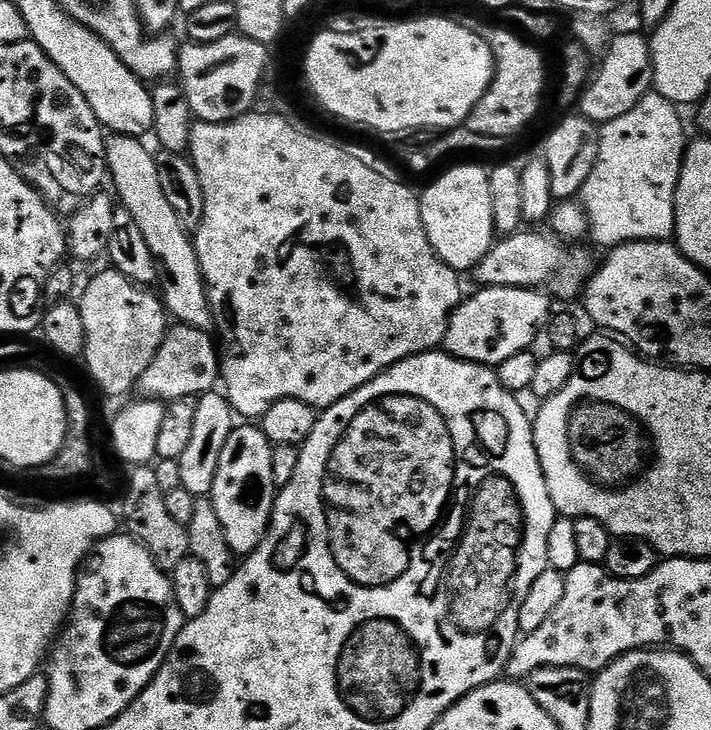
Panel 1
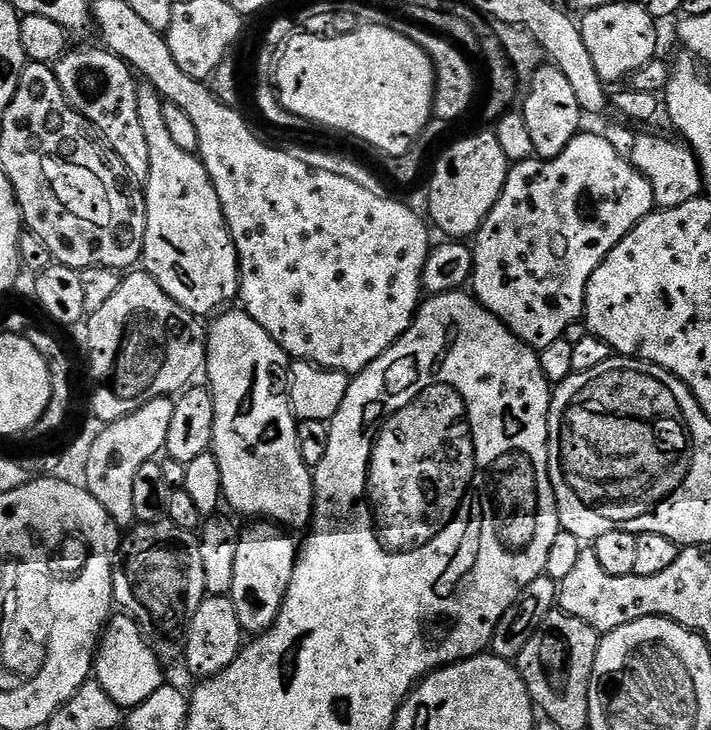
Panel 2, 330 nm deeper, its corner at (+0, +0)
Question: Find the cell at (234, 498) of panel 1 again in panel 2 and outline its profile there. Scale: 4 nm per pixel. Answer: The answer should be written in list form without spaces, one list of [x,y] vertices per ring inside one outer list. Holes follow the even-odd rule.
[[[256,522],[253,528],[248,528],[234,544],[234,578],[230,599],[234,606],[234,614],[238,614],[238,622],[241,629],[248,634],[265,632],[272,626],[282,610],[282,602],[286,598],[286,590],[290,586],[290,578],[294,574],[296,554],[298,551],[297,541],[292,541],[287,536],[287,531],[281,530],[271,522]]]

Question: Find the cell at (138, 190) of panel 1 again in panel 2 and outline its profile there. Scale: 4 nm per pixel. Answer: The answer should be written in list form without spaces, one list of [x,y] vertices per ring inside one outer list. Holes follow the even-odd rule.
[[[232,310],[221,311],[206,328],[206,384],[214,402],[214,438],[210,451],[218,462],[218,474],[222,474],[223,503],[244,516],[256,516],[252,518],[277,526],[307,525],[312,518],[312,502],[316,499],[312,485],[314,472],[302,462],[302,452],[298,450],[298,421],[285,395],[282,374],[287,373],[290,358],[247,312],[228,311]]]

